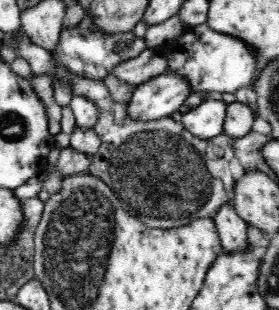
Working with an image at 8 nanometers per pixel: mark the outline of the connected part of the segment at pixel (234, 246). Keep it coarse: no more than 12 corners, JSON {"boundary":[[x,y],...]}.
{"boundary":[[223,204],[213,218],[223,252],[251,248],[248,224]]}

